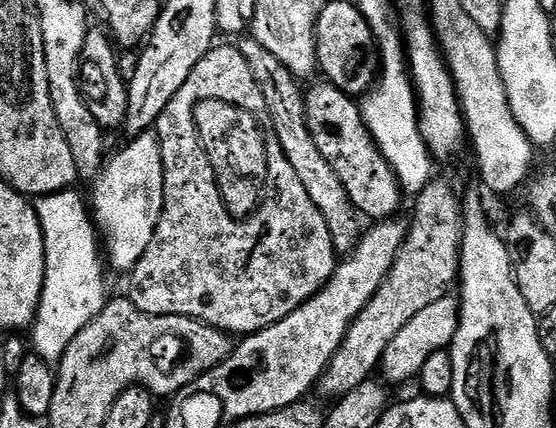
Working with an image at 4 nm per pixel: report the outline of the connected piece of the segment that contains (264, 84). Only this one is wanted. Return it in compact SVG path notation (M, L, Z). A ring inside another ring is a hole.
M245 36L240 41L242 42L239 42L239 49L243 60L247 62L247 68L251 70L251 76L255 78L259 92L263 92L265 114L267 119L269 118L270 128L273 129L270 130L272 137L276 138L279 148L283 148L283 156L287 156L287 164L291 164L291 168L295 170L295 176L299 176L299 184L307 188L307 196L311 196L311 204L319 208L331 232L333 249L338 255L348 255L361 241L363 226L357 223L359 221L357 209L353 207L347 196L347 188L343 188L339 176L335 176L335 168L331 168L331 164L323 160L319 148L315 148L315 142L311 140L306 124L302 83L253 37Z

